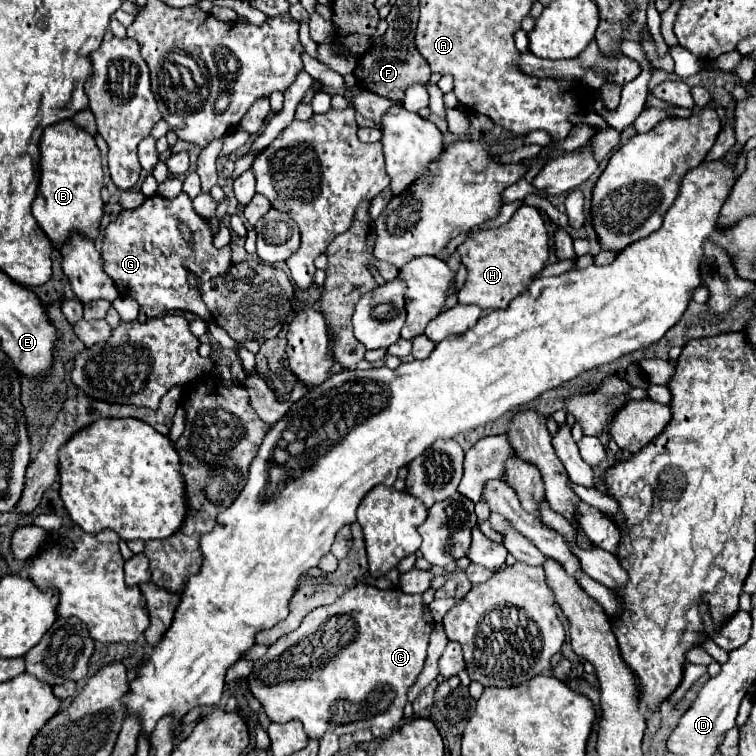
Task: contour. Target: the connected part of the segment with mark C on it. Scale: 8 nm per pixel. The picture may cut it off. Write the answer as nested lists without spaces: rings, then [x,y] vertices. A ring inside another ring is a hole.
[[[359,582],[331,606],[309,612],[297,630],[271,644],[267,654],[255,662],[253,672],[247,676],[247,684],[271,722],[289,722],[297,718],[307,736],[315,736],[317,740],[325,732],[343,736],[357,730],[371,730],[375,738],[383,738],[403,718],[407,690],[415,684],[427,658],[431,630],[433,616],[421,594],[405,594],[399,588],[379,590]]]

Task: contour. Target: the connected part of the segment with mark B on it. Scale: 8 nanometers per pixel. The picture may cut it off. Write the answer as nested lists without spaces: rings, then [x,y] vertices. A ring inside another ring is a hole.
[[[61,120],[43,132],[39,152],[39,188],[31,206],[35,220],[53,246],[65,244],[71,232],[83,232],[95,240],[103,218],[103,166],[95,138],[73,120]]]

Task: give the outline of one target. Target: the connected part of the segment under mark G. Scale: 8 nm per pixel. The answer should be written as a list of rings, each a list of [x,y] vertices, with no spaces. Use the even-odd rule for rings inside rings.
[[[181,192],[177,198],[153,194],[139,208],[125,210],[113,222],[109,222],[105,228],[101,260],[103,270],[107,276],[111,276],[119,294],[135,298],[147,318],[157,318],[171,310],[187,310],[207,322],[211,320],[211,312],[203,304],[199,288],[187,282],[187,274],[193,272],[199,280],[211,280],[227,272],[231,266],[231,250],[229,246],[213,246],[213,236],[205,218],[193,210],[193,202],[185,192]],[[179,222],[191,230],[191,244],[187,244],[187,240],[181,236],[177,228]]]

